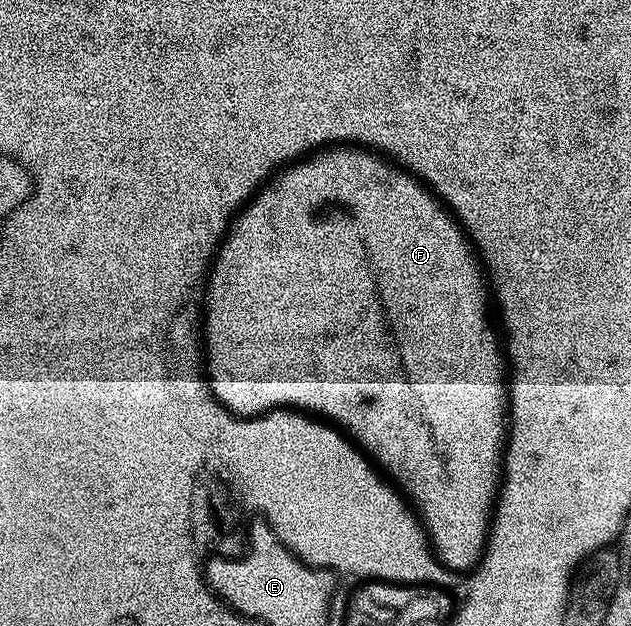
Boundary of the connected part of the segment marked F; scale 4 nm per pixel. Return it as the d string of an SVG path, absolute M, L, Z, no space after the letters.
M326 148L321 152L315 153L309 160L295 161L285 167L284 173L286 175L283 178L275 177L273 180L267 181L251 197L245 209L231 221L216 251L212 269L208 274L208 281L204 286L204 370L208 375L210 390L231 414L261 416L279 408L293 408L299 412L309 412L311 415L321 416L323 419L329 420L335 427L345 431L359 447L366 448L366 445L378 445L368 450L369 457L389 475L393 485L412 503L413 509L416 511L430 539L430 545L437 553L438 561L448 567L453 567L455 565L454 562L467 562L467 567L473 568L482 559L482 552L486 549L486 536L492 521L492 511L496 505L496 487L499 485L500 475L504 470L504 447L508 441L508 378L504 373L504 350L500 345L499 335L498 338L494 335L494 330L490 327L490 318L486 315L488 282L484 277L484 266L480 261L479 255L461 225L457 221L451 220L452 215L449 209L435 201L431 191L425 185L419 184L413 177L407 176L397 165L391 164L381 157L378 157L378 159L373 158L373 156L378 157L373 153L363 152L358 148Z

